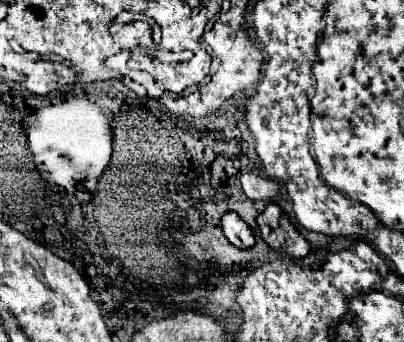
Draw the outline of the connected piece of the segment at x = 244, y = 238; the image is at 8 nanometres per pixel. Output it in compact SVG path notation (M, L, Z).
M226 212L222 216L222 230L224 230L224 236L236 248L250 248L250 246L254 246L254 234L252 234L250 226L236 212Z

